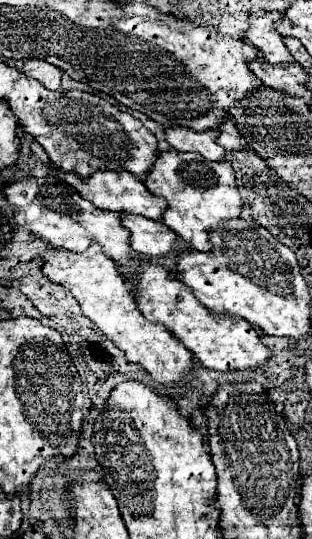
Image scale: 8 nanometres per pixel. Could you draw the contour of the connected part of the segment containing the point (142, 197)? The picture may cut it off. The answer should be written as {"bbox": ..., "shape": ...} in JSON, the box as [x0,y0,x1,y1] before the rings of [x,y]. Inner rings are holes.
{"bbox":[56,170,166,220],"shape":[[[126,170],[96,172],[96,174],[92,174],[92,178],[86,178],[86,180],[82,180],[76,174],[66,174],[66,172],[56,172],[56,176],[60,176],[60,180],[64,180],[66,184],[74,186],[80,192],[82,198],[90,200],[100,210],[112,210],[116,214],[140,214],[140,216],[152,218],[152,220],[162,220],[162,216],[164,216],[166,206],[160,204],[164,200],[160,200],[158,196],[150,194],[148,188]]]}

